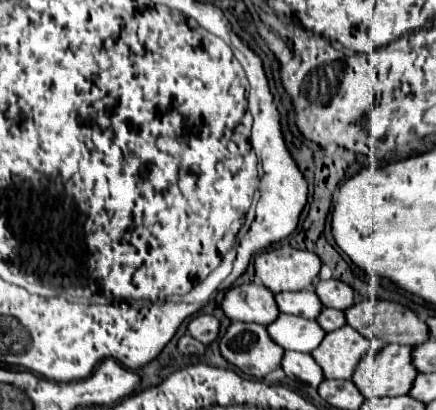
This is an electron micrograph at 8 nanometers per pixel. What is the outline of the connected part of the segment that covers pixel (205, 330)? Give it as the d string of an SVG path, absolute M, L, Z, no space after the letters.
M196 315L188 323L188 333L204 345L212 343L218 337L218 329L220 329L220 321L214 315Z

